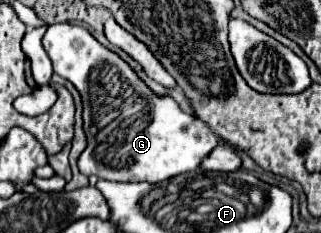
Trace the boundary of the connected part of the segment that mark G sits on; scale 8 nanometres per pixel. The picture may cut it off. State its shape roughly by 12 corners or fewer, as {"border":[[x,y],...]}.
{"border":[[83,26],[43,48],[83,100],[85,176],[163,182],[219,138]]}

